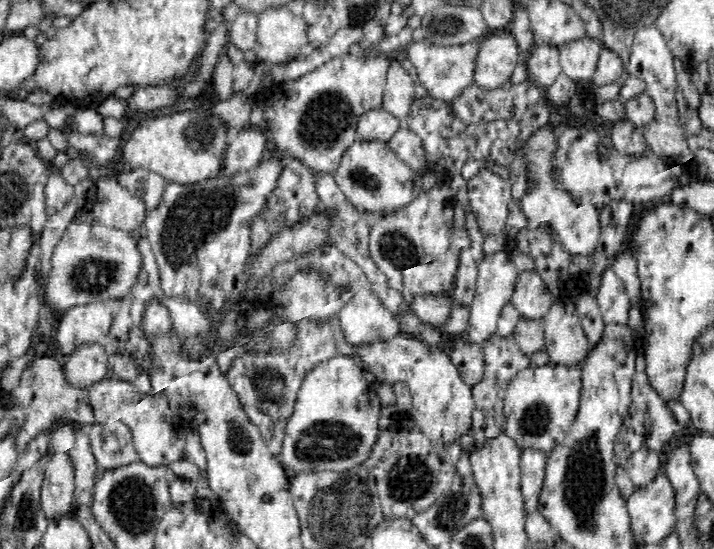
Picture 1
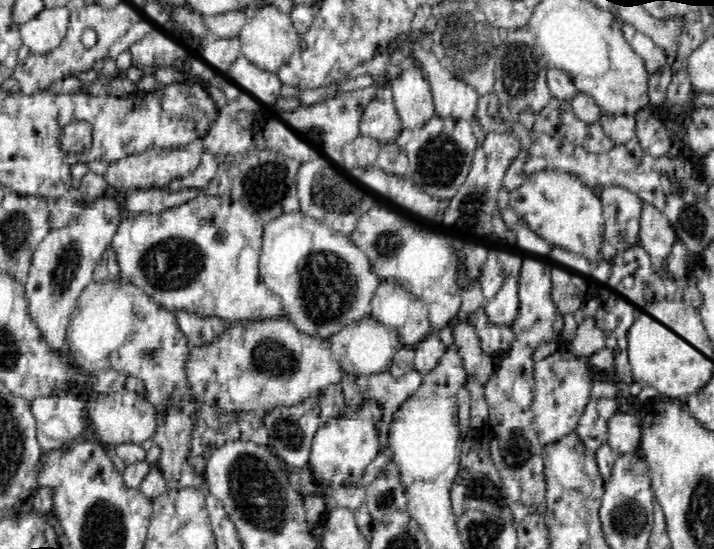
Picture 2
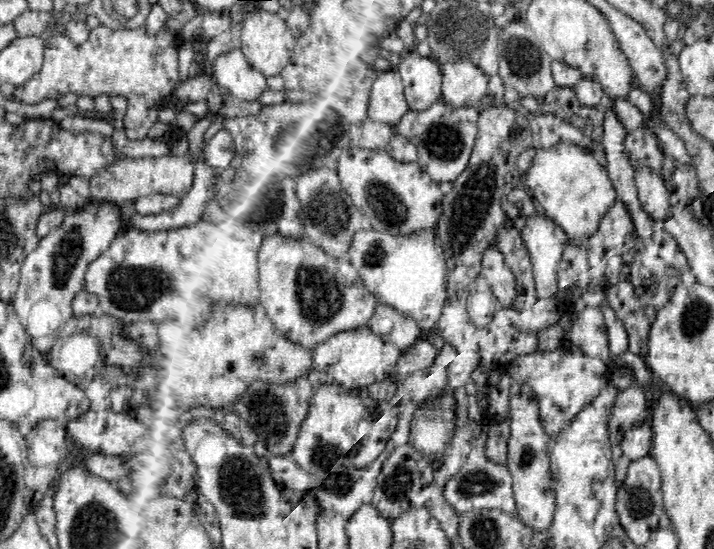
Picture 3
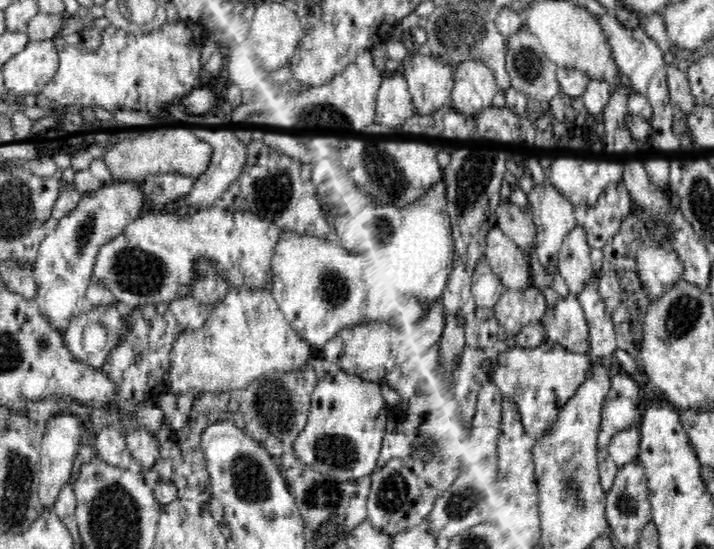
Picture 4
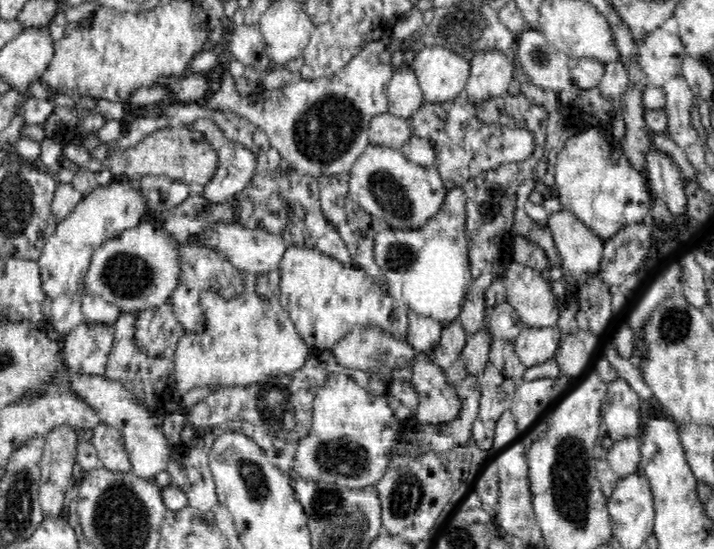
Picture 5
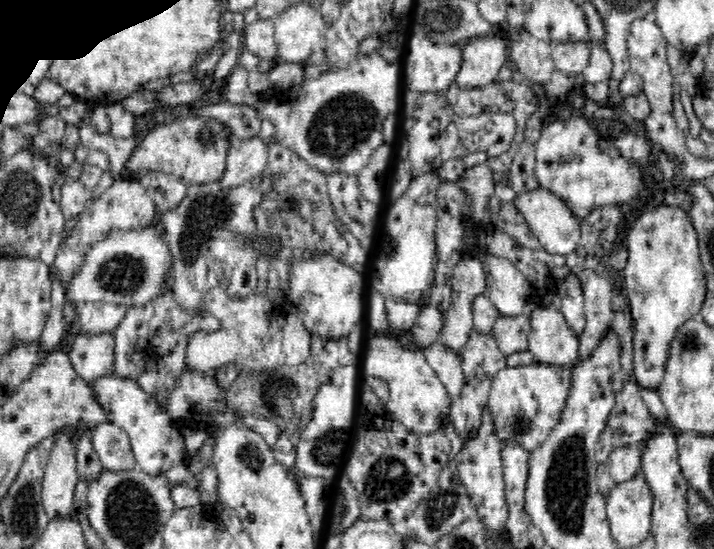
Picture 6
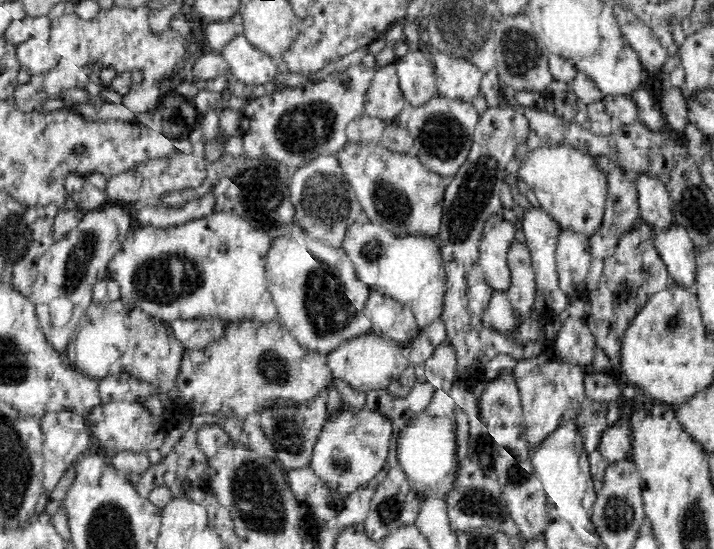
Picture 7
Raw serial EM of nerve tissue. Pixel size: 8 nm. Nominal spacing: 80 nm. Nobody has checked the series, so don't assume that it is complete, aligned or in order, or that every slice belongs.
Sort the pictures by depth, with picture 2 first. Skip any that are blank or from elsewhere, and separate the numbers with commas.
2, 7, 3, 4, 5, 6, 1

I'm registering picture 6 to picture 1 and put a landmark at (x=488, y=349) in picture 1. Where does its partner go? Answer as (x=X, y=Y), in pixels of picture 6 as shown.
(x=469, y=349)

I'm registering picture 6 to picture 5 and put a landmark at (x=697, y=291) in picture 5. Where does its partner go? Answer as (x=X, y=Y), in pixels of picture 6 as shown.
(x=709, y=304)

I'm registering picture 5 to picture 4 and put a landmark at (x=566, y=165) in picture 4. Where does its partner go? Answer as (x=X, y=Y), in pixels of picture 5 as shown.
(x=583, y=202)

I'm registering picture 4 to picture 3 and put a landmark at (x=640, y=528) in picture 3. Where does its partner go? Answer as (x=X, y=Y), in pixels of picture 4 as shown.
(x=624, y=531)

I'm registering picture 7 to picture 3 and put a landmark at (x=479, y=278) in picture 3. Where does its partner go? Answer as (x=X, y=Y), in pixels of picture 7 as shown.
(x=479, y=270)

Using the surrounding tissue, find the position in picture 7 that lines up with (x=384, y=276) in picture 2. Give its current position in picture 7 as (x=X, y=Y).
(x=368, y=284)

